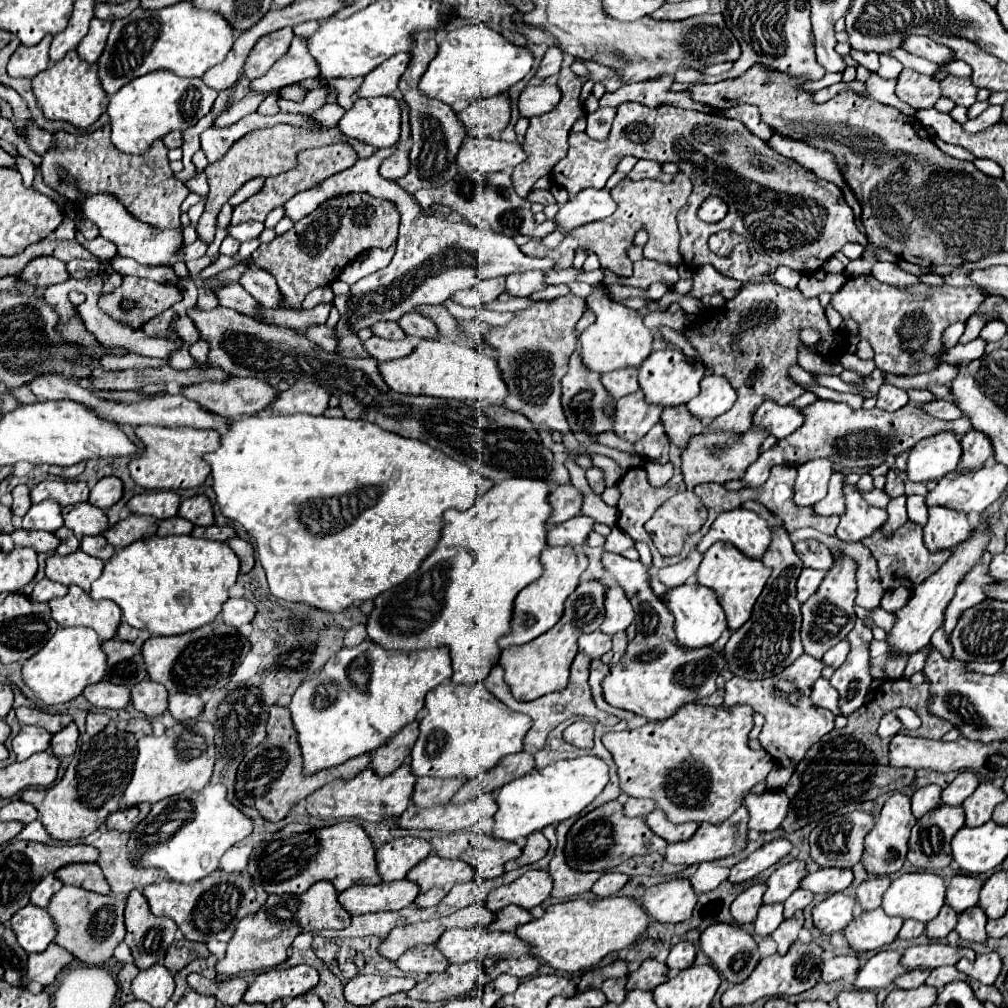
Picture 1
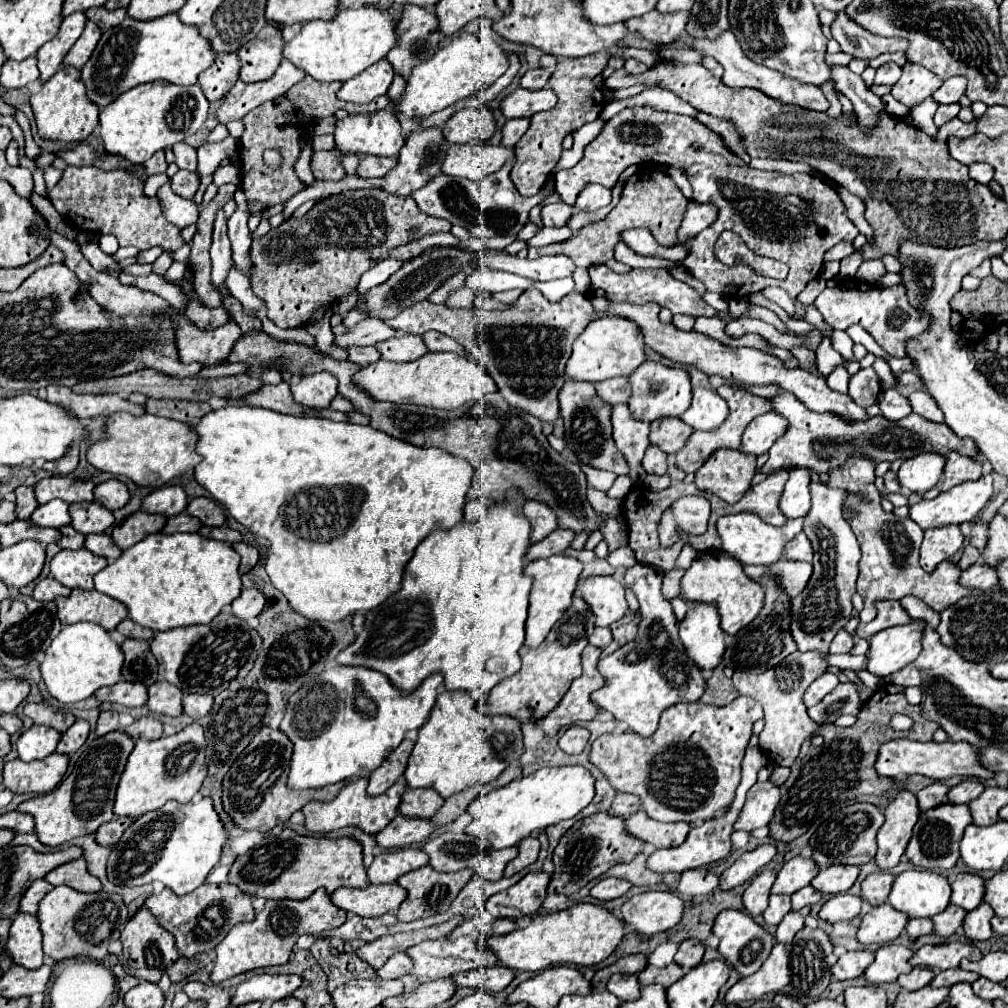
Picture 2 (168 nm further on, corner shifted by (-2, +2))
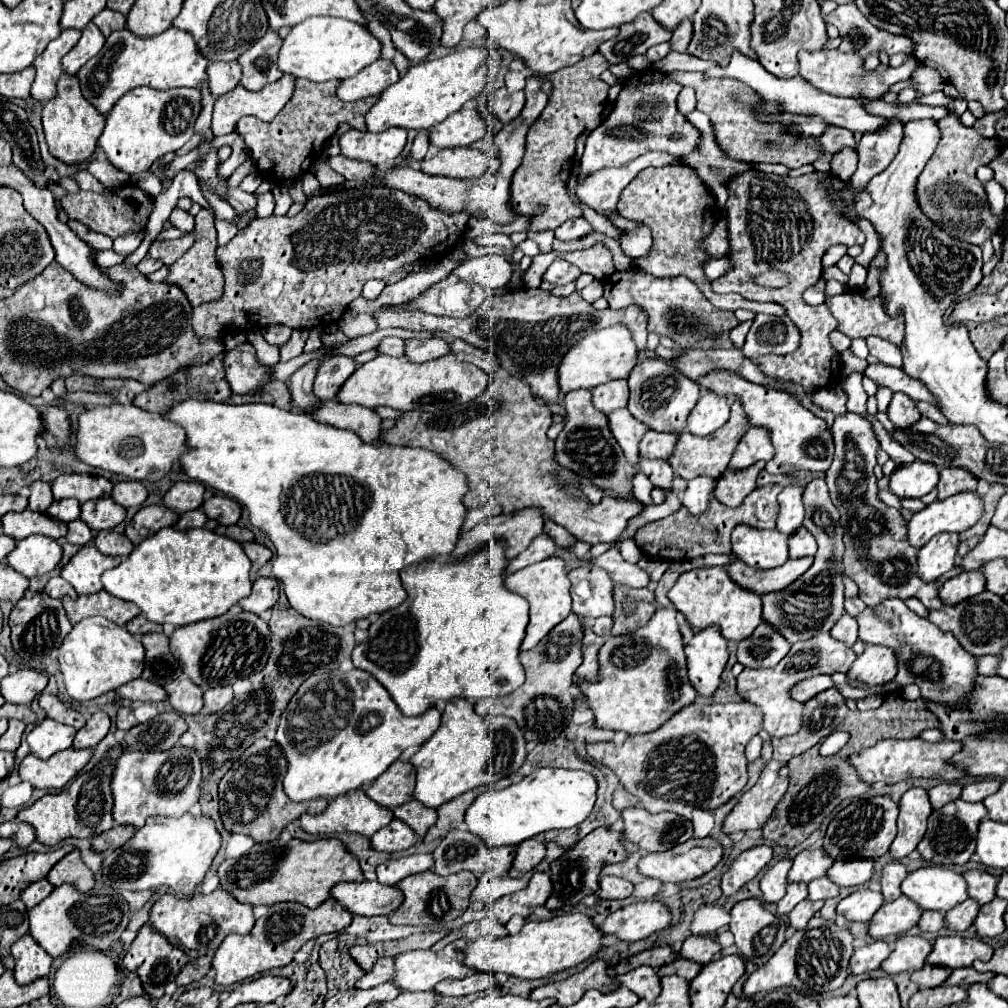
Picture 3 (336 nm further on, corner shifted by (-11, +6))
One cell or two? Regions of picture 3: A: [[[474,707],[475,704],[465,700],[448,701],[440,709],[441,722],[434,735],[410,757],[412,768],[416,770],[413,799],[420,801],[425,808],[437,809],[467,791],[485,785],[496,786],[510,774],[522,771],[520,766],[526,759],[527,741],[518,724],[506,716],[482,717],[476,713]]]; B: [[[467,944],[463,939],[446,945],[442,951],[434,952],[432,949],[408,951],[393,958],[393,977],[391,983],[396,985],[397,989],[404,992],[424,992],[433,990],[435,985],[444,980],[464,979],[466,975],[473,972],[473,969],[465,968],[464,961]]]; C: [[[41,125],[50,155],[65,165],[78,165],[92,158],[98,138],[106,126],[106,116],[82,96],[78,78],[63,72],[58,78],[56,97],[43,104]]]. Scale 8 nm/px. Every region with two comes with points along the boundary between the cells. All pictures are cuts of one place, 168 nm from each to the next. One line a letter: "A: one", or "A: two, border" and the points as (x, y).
A: one
B: one
C: one

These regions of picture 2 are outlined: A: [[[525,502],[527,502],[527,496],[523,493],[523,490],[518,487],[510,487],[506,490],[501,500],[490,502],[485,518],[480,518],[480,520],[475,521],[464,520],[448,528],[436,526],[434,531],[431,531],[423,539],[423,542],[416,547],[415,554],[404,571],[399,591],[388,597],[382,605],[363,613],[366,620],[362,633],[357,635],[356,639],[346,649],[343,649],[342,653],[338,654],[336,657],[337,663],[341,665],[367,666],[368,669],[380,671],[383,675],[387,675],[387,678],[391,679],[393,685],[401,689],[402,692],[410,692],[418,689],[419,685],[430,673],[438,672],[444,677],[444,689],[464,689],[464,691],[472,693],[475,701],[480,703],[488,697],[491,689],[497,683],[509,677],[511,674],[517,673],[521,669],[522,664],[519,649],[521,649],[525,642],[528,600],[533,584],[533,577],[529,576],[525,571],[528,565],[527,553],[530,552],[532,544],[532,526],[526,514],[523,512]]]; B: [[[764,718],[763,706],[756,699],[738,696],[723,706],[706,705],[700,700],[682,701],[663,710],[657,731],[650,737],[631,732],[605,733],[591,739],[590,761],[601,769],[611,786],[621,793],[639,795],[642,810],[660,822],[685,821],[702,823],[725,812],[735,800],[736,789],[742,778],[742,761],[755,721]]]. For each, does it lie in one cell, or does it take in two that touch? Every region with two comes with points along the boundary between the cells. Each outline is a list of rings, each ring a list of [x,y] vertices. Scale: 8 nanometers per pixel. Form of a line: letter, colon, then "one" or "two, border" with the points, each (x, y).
A: one
B: one

